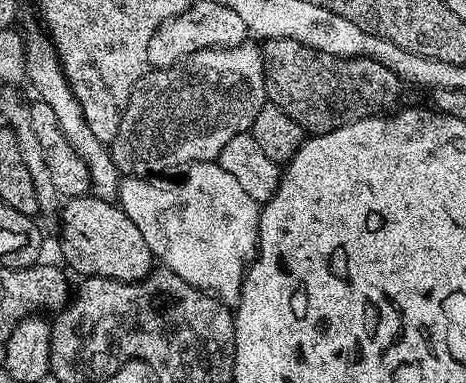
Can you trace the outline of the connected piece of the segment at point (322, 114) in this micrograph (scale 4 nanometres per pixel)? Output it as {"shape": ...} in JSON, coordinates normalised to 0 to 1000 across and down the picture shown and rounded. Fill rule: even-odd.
{"shape":[[[631,102],[567,107],[562,136],[575,264],[605,279],[661,352],[706,347],[788,305],[830,298],[858,253],[858,201],[792,149],[700,144],[700,133],[657,123]]]}

